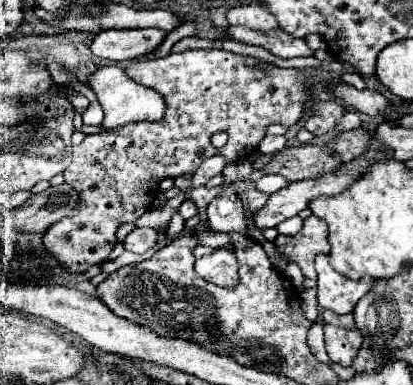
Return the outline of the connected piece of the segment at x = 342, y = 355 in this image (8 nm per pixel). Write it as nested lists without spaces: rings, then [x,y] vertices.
[[[323,324],[323,330],[325,330],[325,346],[327,346],[329,358],[337,364],[349,366],[363,340],[359,328],[349,330],[333,324]]]

